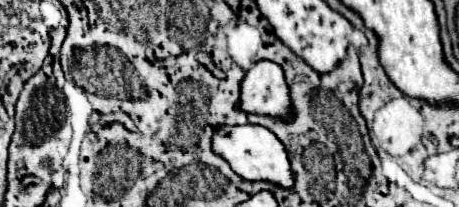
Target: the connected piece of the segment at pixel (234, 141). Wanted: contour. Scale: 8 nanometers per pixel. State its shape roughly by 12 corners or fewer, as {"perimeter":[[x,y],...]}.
{"perimeter":[[224,125],[214,153],[246,181],[286,191],[294,173],[282,141],[262,125]]}

